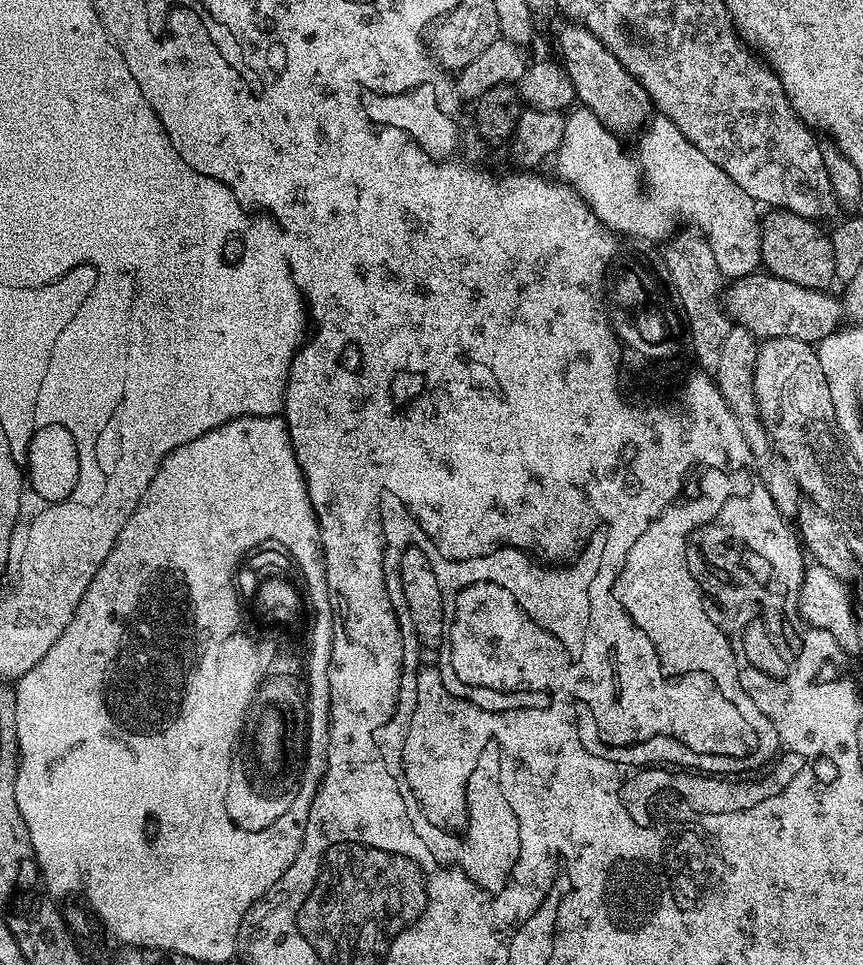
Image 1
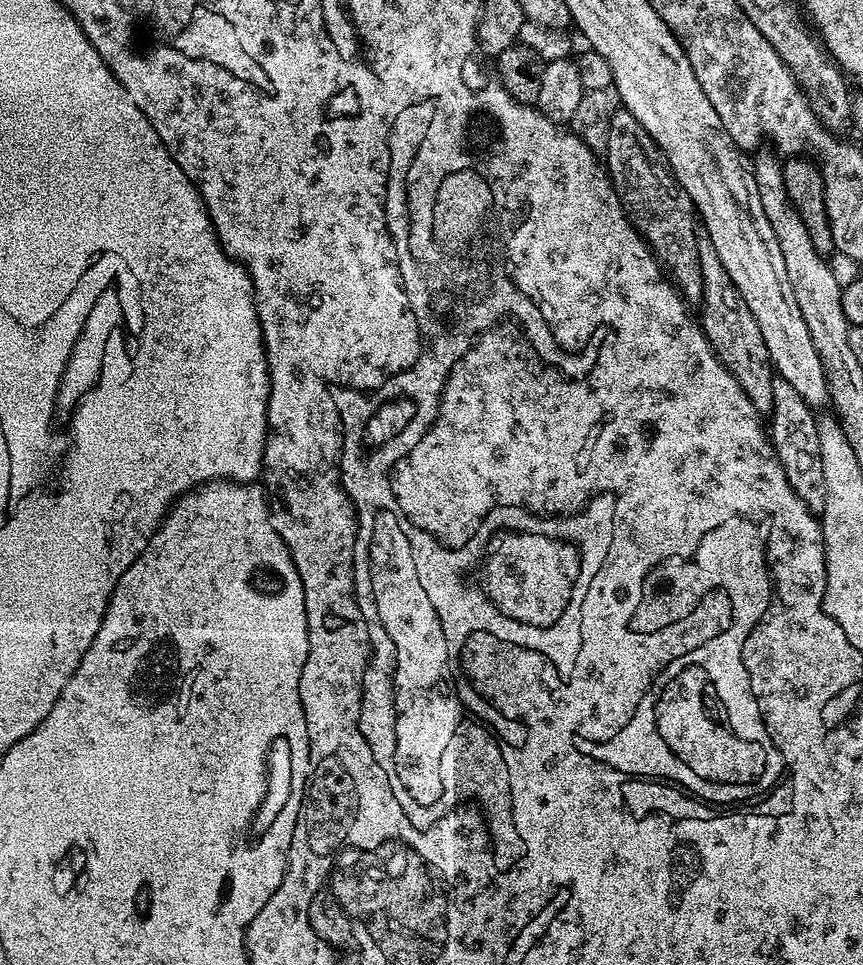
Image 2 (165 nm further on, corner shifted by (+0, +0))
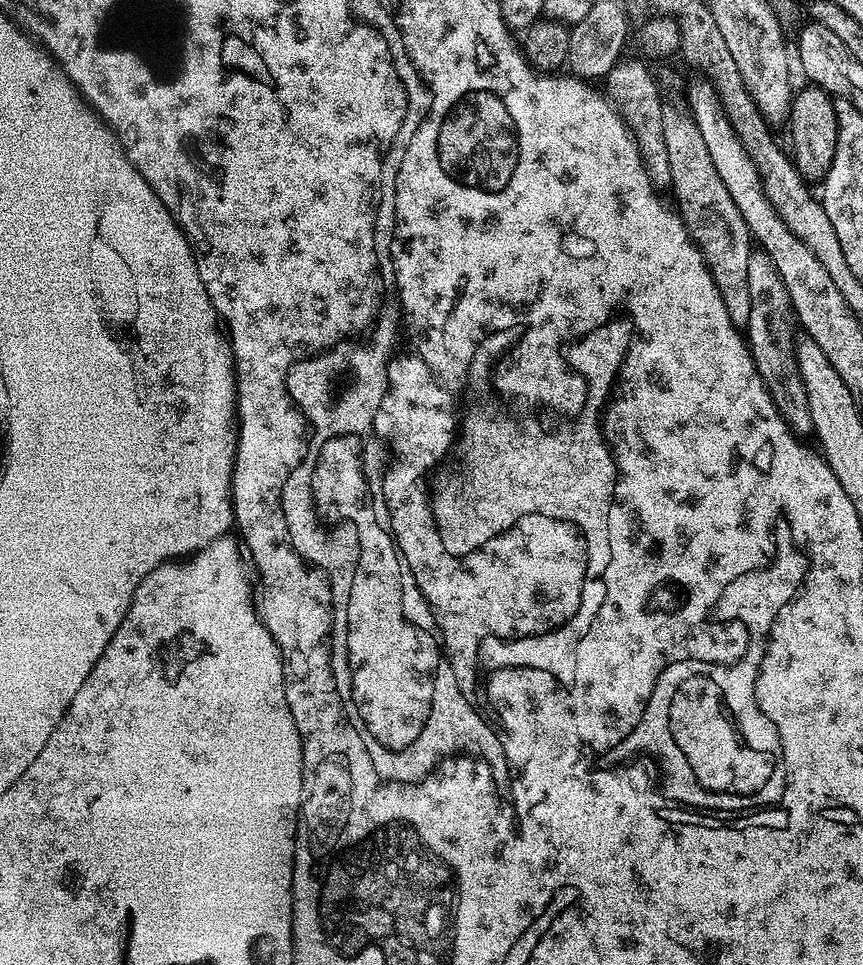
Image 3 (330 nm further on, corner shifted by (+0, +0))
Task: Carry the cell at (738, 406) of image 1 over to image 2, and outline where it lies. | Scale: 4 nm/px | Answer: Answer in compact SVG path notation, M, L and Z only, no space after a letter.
M704 246L700 249L700 265L704 278L704 316L702 327L716 356L736 377L746 396L750 398L756 411L761 414L771 413L774 406L774 365L766 342L762 338L762 330L746 304L746 298L734 284L726 266L722 264L715 249Z

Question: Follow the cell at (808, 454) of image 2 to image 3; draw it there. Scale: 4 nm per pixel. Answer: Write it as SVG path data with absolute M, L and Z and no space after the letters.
M754 250L750 254L748 281L752 305L746 325L746 339L748 349L754 358L754 366L778 414L782 414L782 418L787 422L789 430L801 438L811 437L814 429L810 418L810 398L806 398L806 382L802 382L802 374L798 370L796 357L798 336L792 333L792 324L794 328L792 304L788 301L788 291L778 270L762 250Z

